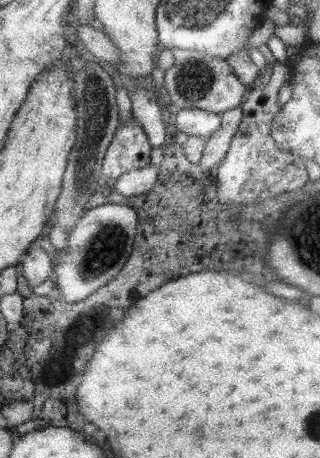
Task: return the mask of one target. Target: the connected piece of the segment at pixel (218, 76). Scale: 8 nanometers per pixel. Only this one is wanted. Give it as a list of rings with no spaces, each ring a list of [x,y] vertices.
[[[172,49],[174,64],[168,68],[164,76],[165,90],[172,100],[174,111],[195,108],[221,114],[241,106],[247,85],[238,80],[238,76],[228,66],[226,58],[216,58],[204,52],[194,50]]]

